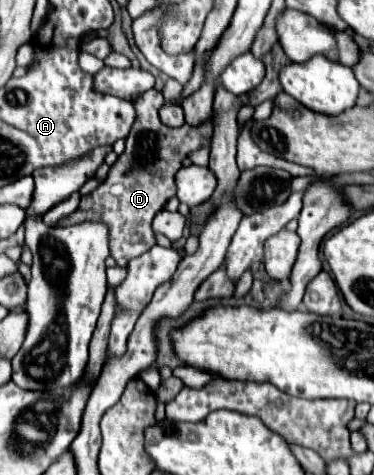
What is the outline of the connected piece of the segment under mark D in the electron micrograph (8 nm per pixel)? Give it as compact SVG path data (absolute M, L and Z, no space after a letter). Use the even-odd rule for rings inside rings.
M157 90L141 94L141 98L133 102L133 106L137 110L137 118L133 130L125 138L125 152L111 166L105 182L101 182L101 186L95 188L91 194L81 196L77 214L71 214L61 224L67 226L85 220L105 222L109 226L111 256L117 260L117 266L127 266L131 258L137 258L137 254L143 254L151 246L155 246L151 222L155 214L163 210L167 200L173 198L177 192L175 174L181 168L181 160L189 152L207 146L211 138L211 122L199 128L183 124L177 130L169 130L165 124L161 124L159 108L163 106L163 94Z

